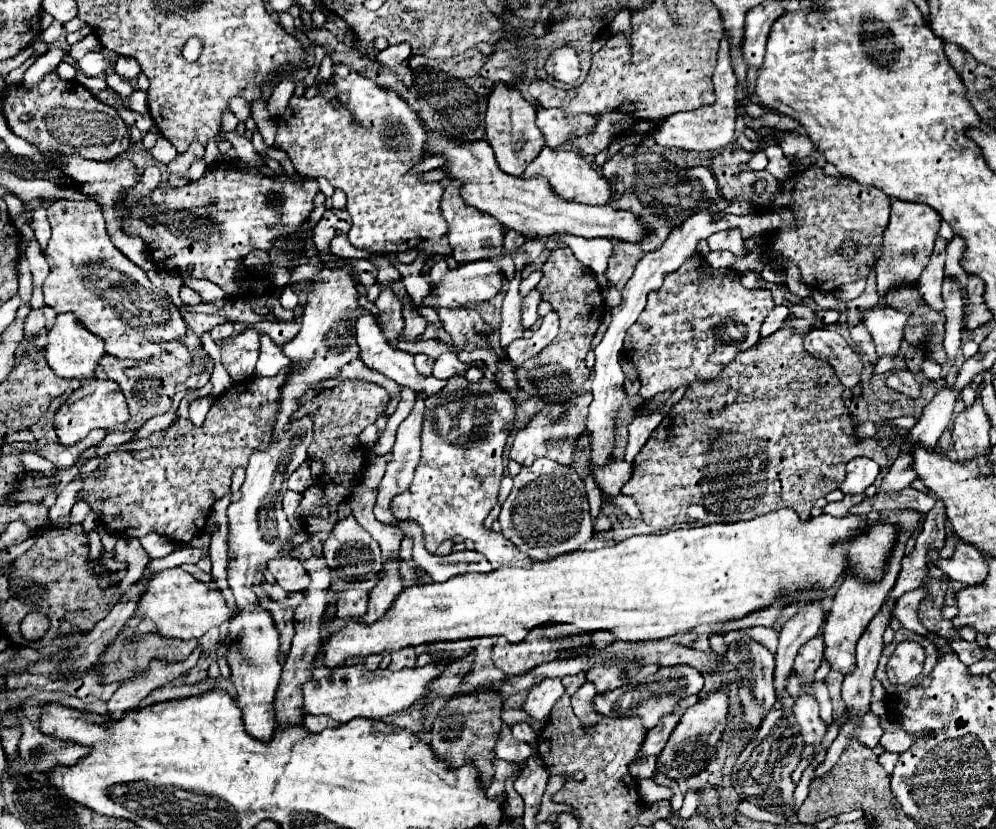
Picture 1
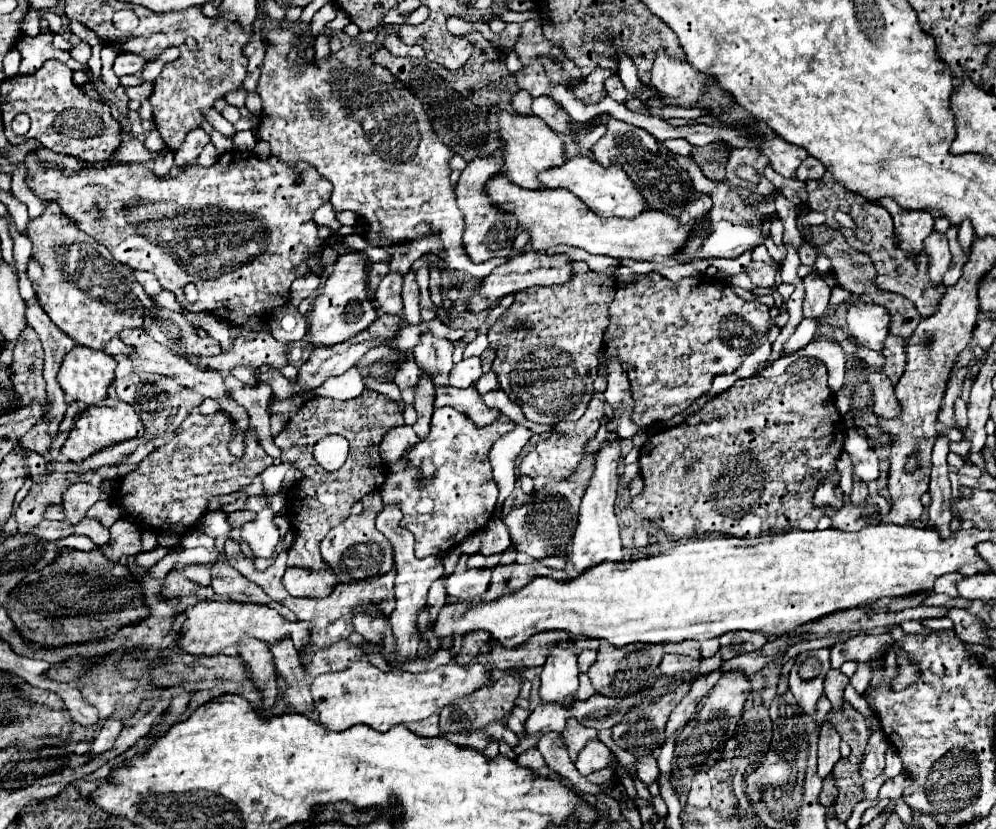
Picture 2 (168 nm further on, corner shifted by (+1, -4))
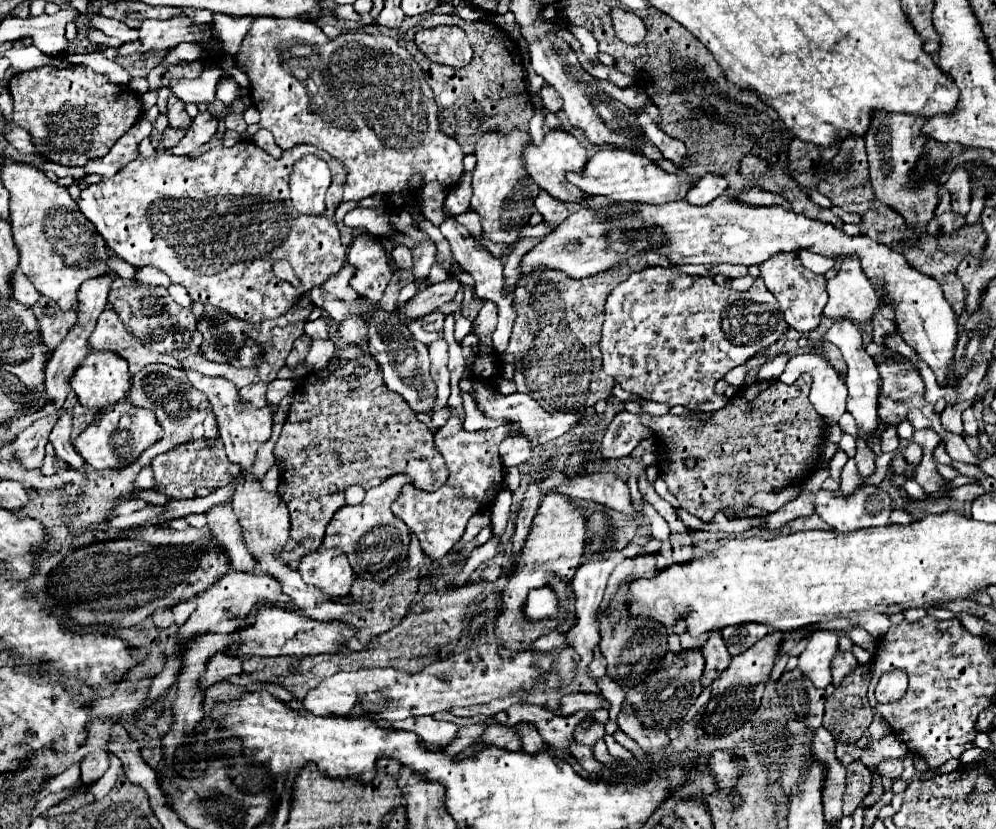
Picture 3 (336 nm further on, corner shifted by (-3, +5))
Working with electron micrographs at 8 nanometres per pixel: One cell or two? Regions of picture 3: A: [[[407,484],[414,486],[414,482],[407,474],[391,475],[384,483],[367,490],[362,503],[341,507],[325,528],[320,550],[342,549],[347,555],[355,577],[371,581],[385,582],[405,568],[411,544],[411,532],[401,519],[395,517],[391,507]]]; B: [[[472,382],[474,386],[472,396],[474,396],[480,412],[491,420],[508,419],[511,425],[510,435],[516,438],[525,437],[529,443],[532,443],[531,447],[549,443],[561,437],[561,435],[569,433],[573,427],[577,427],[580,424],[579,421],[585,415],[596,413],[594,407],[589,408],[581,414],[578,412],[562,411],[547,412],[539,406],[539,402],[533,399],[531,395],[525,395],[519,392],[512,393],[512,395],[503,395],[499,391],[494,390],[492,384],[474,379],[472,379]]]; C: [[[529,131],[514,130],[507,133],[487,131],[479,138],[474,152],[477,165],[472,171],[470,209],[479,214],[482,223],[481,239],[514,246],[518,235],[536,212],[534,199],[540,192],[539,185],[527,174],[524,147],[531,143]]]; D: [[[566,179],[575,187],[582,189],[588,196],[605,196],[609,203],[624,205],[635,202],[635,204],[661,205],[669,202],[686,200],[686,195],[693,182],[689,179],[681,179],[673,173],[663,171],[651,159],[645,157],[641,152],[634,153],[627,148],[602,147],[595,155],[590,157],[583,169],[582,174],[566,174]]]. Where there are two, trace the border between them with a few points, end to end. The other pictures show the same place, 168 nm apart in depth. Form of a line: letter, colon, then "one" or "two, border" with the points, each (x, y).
A: one
B: one
C: one
D: one

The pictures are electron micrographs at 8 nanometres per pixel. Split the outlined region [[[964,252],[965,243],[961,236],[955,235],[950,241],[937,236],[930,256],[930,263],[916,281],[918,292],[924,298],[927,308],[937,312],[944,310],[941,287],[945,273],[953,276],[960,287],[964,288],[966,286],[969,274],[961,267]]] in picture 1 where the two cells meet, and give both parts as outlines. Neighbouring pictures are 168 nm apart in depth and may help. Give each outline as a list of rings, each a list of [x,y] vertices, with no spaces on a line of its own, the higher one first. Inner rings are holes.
[[[953,236],[949,241],[945,257],[945,273],[953,276],[960,287],[965,287],[969,274],[961,267],[961,259],[964,257],[965,243],[961,236]]]
[[[937,236],[930,263],[922,271],[917,283],[918,292],[924,298],[927,308],[937,312],[944,310],[944,299],[941,294],[941,287],[945,276],[945,257],[949,240]]]

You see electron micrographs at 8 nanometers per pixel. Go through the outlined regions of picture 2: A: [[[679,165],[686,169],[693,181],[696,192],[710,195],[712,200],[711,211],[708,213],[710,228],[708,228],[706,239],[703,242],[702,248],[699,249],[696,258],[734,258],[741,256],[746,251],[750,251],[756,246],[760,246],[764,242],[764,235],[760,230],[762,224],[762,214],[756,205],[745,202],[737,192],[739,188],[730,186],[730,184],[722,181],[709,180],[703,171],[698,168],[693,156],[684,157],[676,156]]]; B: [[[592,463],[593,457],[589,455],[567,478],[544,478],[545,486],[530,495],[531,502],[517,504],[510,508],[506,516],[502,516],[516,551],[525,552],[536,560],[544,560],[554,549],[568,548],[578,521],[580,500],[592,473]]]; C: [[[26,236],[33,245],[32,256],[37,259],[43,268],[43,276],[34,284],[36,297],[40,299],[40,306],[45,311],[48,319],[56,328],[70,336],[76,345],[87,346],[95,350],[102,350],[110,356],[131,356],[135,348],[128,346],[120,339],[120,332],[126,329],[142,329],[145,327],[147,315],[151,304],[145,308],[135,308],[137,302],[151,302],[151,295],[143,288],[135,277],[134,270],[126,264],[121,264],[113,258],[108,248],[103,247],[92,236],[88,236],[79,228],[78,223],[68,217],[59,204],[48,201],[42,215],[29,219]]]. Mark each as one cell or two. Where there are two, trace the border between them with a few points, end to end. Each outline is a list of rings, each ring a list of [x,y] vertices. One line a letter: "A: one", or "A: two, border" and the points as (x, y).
A: one
B: one
C: one

